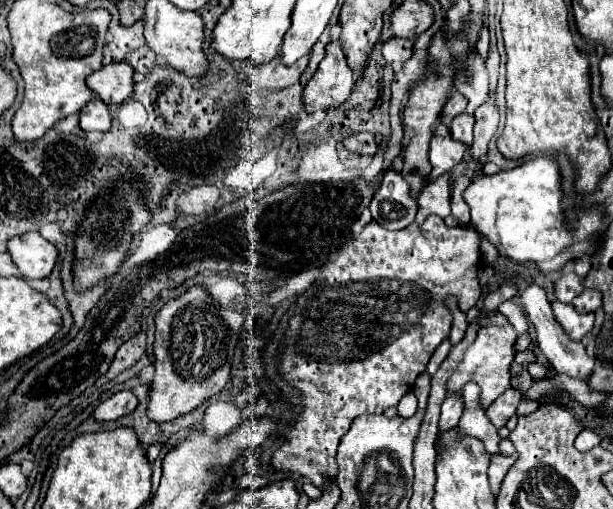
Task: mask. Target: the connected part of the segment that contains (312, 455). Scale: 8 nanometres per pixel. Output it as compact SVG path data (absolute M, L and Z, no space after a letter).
M429 218L427 224L427 230L407 226L391 232L371 222L353 242L341 248L335 262L323 266L315 284L297 298L281 348L281 374L303 392L305 408L287 442L271 458L277 470L307 476L317 488L323 486L323 476L335 478L335 452L351 422L361 414L383 414L385 408L397 406L413 390L417 376L425 372L435 348L449 336L453 314L445 298L455 296L461 312L477 304L481 296L477 278L481 270L479 234L473 228L447 228L443 218Z

